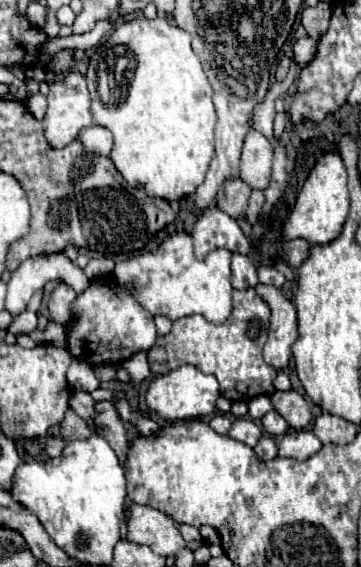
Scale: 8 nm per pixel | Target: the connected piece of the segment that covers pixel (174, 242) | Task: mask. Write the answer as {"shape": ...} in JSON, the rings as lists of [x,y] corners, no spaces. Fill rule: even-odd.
{"shape":[[[175,231],[163,239],[155,253],[141,253],[117,263],[113,277],[121,285],[133,285],[139,303],[151,315],[165,315],[175,321],[199,313],[209,323],[225,323],[231,315],[231,257],[229,249],[215,249],[207,257],[197,259],[191,233]]]}

